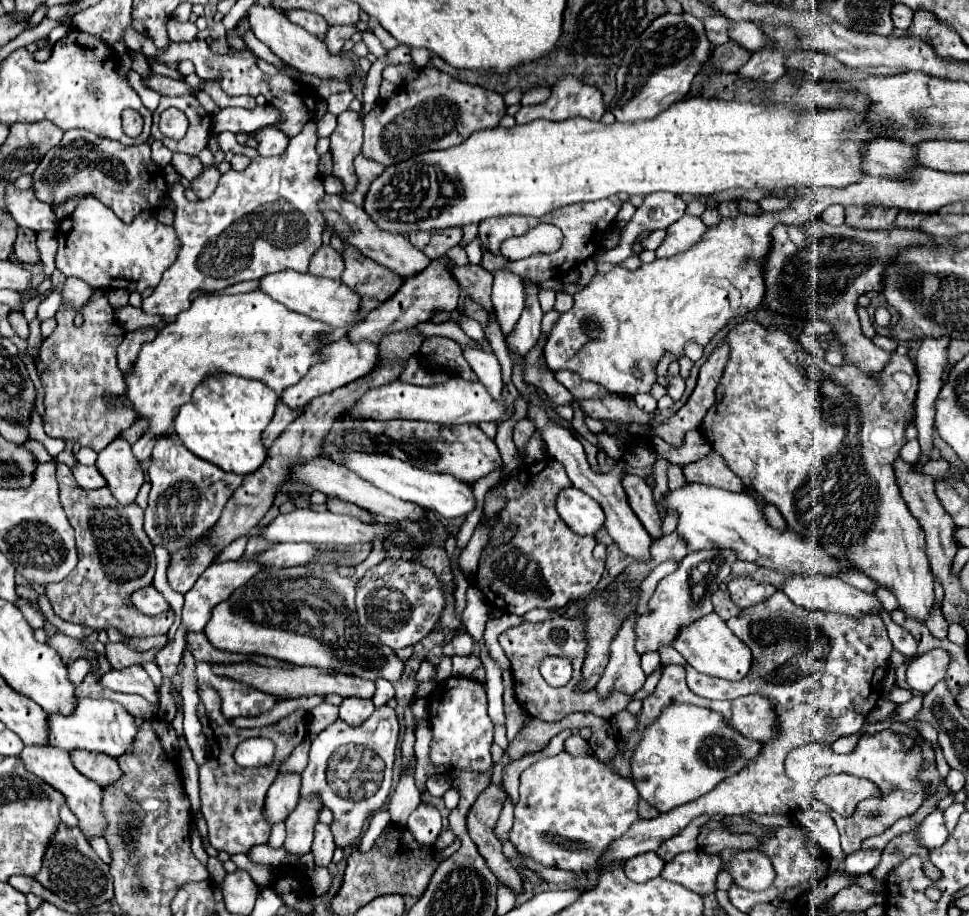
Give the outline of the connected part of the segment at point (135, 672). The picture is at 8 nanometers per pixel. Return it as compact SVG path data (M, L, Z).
M128 666L124 670L110 670L100 678L100 684L104 688L110 688L114 692L124 694L140 694L148 702L158 702L158 688L152 684L148 674L142 670L142 666Z

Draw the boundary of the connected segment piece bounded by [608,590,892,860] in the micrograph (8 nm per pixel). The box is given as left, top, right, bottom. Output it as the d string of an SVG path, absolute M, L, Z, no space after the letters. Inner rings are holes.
M778 590L772 598L752 608L744 608L742 614L730 618L726 624L752 650L750 672L738 682L728 682L716 676L700 674L696 668L686 664L688 686L694 694L715 700L734 699L735 692L756 692L768 698L774 704L776 734L762 742L760 754L748 766L722 780L706 796L678 806L672 812L632 824L628 836L622 836L616 844L612 844L608 860L628 860L636 854L658 850L664 840L682 832L690 820L702 814L790 814L796 808L796 796L792 780L784 772L788 752L808 742L818 740L832 744L842 736L860 732L868 712L876 706L880 696L878 688L884 678L884 674L878 672L888 668L888 656L892 652L886 626L878 614L852 618L822 610L812 612L794 606ZM812 630L816 632L816 644L812 644L812 638L798 638ZM828 716L844 716L838 730L830 732L826 728Z

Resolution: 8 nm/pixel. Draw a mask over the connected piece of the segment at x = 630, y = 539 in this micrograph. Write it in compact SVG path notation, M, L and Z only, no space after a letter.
M536 398L536 404L528 404L528 414L526 418L530 422L534 422L536 430L540 430L540 434L544 436L544 442L548 446L548 454L552 458L556 458L564 468L566 468L566 474L568 478L572 480L572 486L580 488L582 492L586 492L590 498L594 498L600 508L604 510L604 528L606 532L610 534L610 538L620 546L622 552L626 552L628 556L634 556L636 560L648 560L648 548L652 544L652 536L646 534L646 530L642 528L640 520L636 520L636 514L632 512L632 508L628 506L628 500L626 500L626 494L622 492L622 484L620 484L620 478L626 474L624 466L618 462L616 468L612 472L597 473L590 468L588 460L586 460L586 452L582 448L582 444L570 434L570 430L566 430L562 424L558 424L556 420L552 420L546 412L546 408L540 404L540 400Z

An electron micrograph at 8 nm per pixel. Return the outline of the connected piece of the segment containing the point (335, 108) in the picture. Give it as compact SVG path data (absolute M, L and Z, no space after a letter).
M352 91L336 93L334 96L328 98L328 110L330 110L332 114L340 114L340 112L348 110L348 106L350 106L350 102L352 102L354 98L355 95Z

